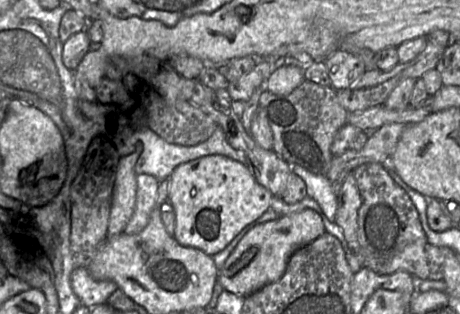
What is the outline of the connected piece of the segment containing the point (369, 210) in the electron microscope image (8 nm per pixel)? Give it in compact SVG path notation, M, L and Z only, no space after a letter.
M379 163L362 164L354 169L353 175L361 196L358 211L358 241L363 267L381 275L402 271L393 269L397 254L409 244L428 243L414 204Z

